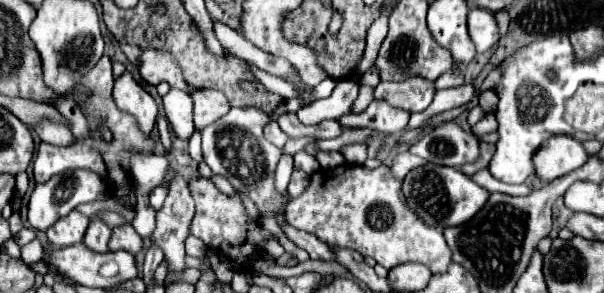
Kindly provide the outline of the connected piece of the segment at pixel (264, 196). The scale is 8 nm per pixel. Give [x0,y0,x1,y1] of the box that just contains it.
[202,100,332,260]

